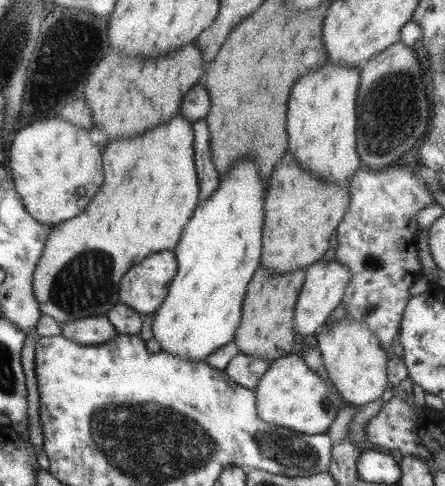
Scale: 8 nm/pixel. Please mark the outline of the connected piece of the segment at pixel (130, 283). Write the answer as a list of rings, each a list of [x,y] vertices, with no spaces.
[[[161,250],[144,257],[123,274],[119,303],[142,315],[154,314],[168,292],[176,269],[172,251]]]

